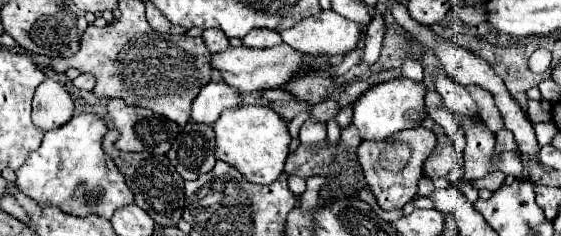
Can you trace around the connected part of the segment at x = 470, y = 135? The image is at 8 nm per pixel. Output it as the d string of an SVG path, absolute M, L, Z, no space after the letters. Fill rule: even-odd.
M461 114L455 116L455 120L465 128L465 136L467 136L467 146L463 152L463 172L465 172L465 180L477 180L489 174L489 170L493 168L491 160L493 160L493 146L495 146L495 136L483 126L473 126L473 122Z

